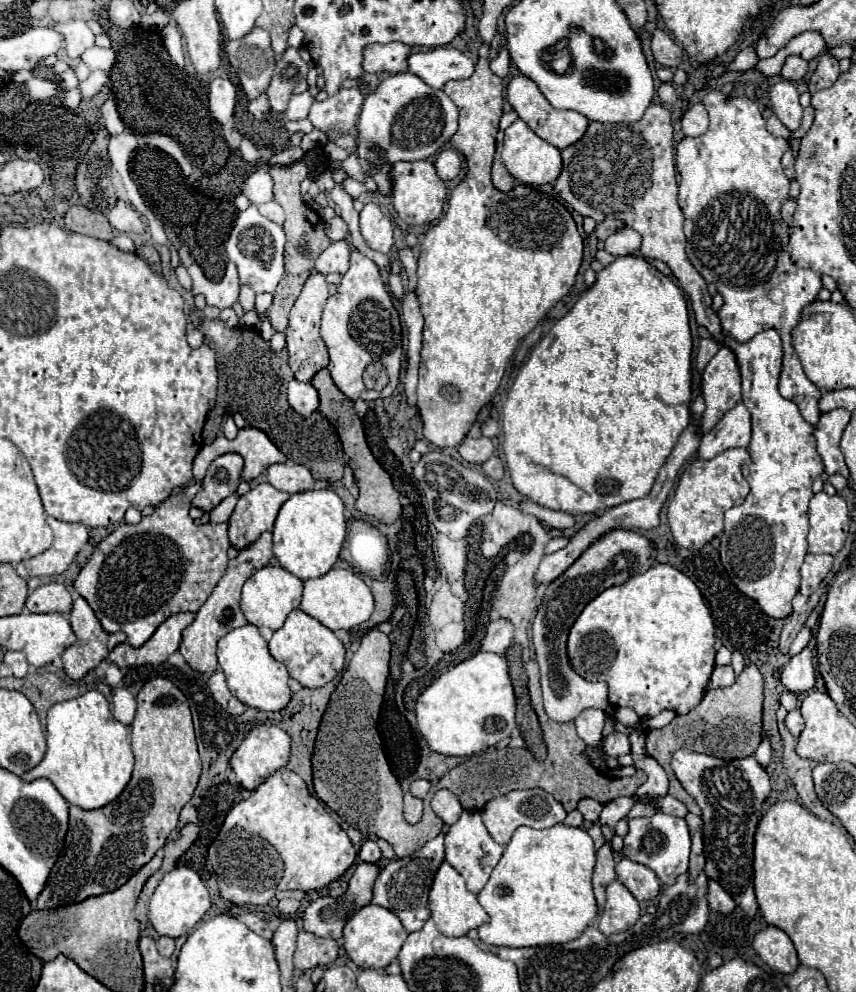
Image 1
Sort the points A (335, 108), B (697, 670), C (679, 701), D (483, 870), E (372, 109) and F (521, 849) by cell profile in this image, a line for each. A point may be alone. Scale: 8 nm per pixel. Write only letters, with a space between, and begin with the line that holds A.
A
B C
D
E
F

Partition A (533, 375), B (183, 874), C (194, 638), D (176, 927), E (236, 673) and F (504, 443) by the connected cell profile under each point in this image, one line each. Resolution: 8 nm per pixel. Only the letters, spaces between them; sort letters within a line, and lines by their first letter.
A F
B D
C
E

